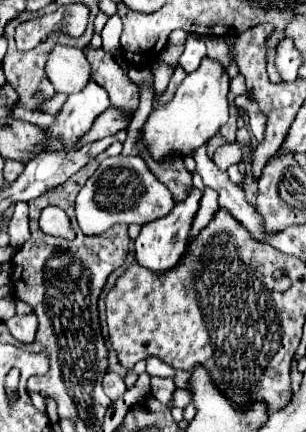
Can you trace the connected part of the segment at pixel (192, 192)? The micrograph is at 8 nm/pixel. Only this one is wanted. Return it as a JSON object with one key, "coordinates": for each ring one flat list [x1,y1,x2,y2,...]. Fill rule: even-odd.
{"coordinates":[[192,187,192,189,188,189,188,197,184,201,176,201,168,215,158,217,156,221,150,221,148,225,142,225,142,231,136,237,136,259,140,265,144,265,152,271,166,271,172,265,176,265,176,261,180,259,180,255,184,253,184,249,188,245,190,229,192,229,192,221,196,217,200,197,202,197,202,193,196,187]]}

